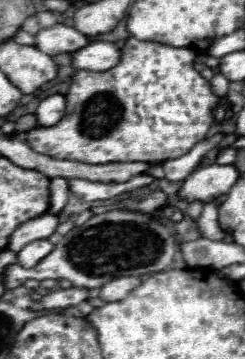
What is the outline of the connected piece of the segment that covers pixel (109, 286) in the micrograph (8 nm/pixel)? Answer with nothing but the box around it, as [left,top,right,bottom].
[100,275,142,301]

